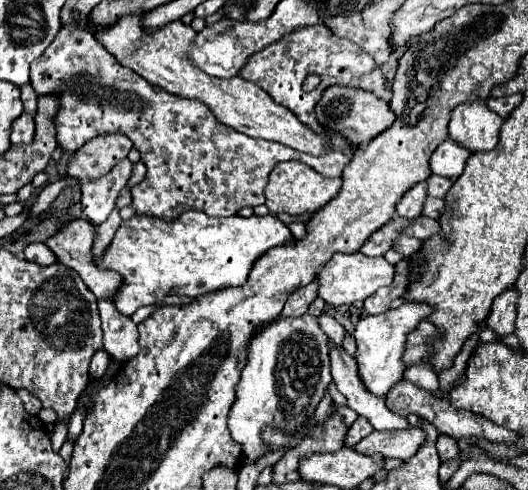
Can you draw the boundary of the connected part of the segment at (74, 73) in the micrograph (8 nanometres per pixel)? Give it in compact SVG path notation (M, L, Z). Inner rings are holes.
M62 26L56 40L44 50L42 56L32 62L30 84L38 96L60 96L62 108L56 114L60 148L74 152L90 138L114 132L122 132L134 142L134 148L142 154L142 162L148 168L144 180L130 190L132 208L136 210L136 216L156 216L166 222L176 220L186 210L200 210L206 216L234 216L244 206L254 208L258 204L264 204L264 188L268 182L268 174L278 162L298 160L326 178L340 178L342 170L350 164L350 156L346 156L344 152L330 152L326 156L316 158L282 144L272 144L266 140L250 138L246 134L238 134L228 126L222 126L202 102L172 96L170 92L142 80L134 70L122 66L112 54L106 52L106 48L98 40L94 40L90 30Z

